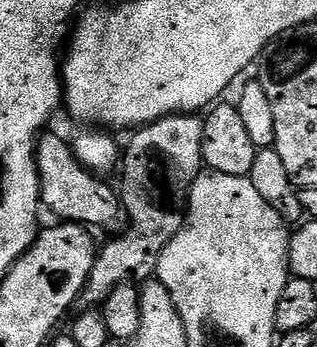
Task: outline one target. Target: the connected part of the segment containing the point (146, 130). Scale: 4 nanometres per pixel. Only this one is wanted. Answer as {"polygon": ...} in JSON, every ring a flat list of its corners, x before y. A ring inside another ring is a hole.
{"polygon":[[177,113,173,117,162,117,161,120,153,122,151,125,144,125,130,134,131,142,125,145,125,152,121,157,121,174,123,173,123,189,121,188,121,209,125,214,125,221,127,217,127,230,120,235,116,241,111,241,107,246,98,250,95,262,91,268,91,273,87,276,87,285,84,286,81,294,81,301,87,307,102,306,103,300,107,298,110,293,118,285,129,285,132,283,146,283,155,277,155,268,159,262,161,251,165,251,165,247,173,239,173,235,177,235,177,231,182,227,185,220,184,209,187,204,187,198,190,194,193,183,199,178,200,173,204,172,205,166,203,164,203,117,199,115,192,115,189,113]]}

